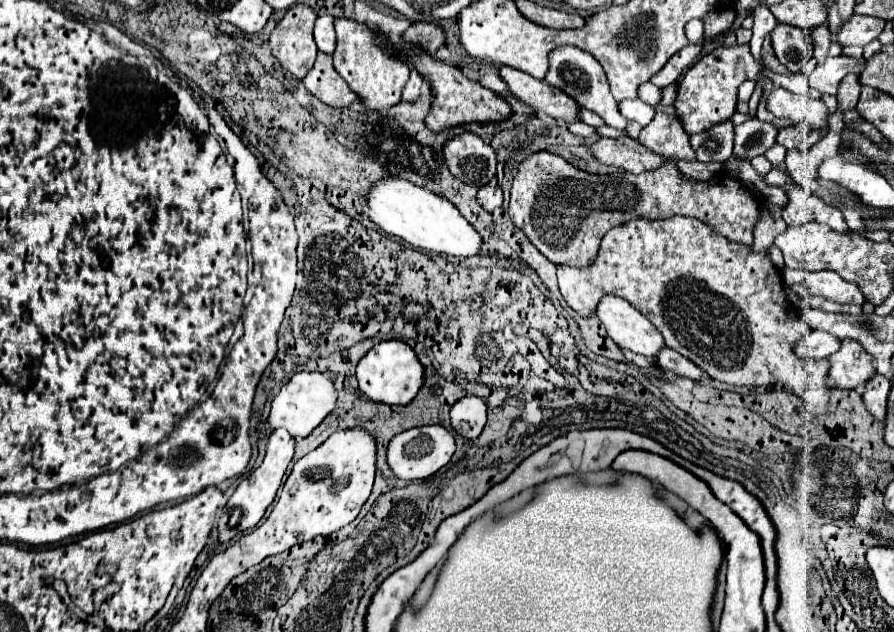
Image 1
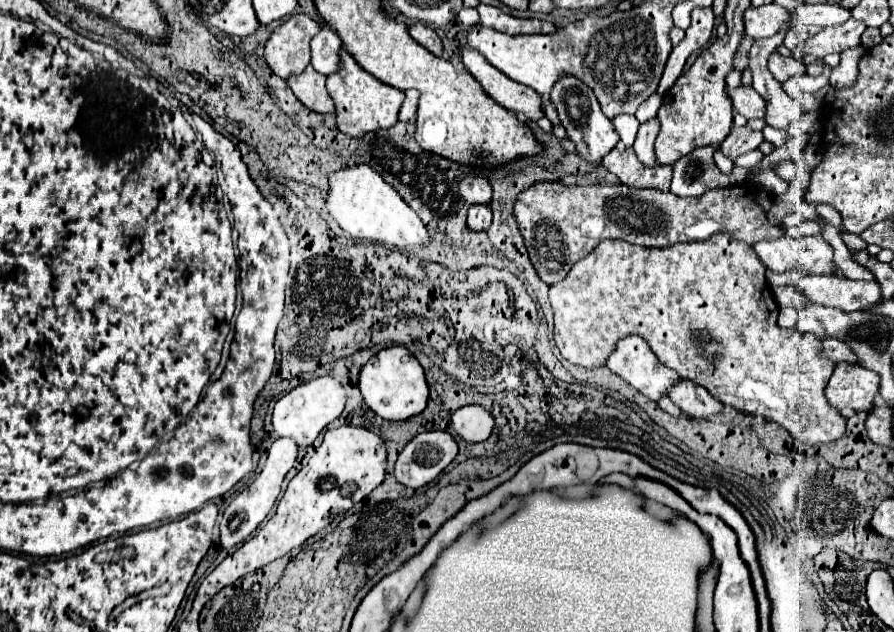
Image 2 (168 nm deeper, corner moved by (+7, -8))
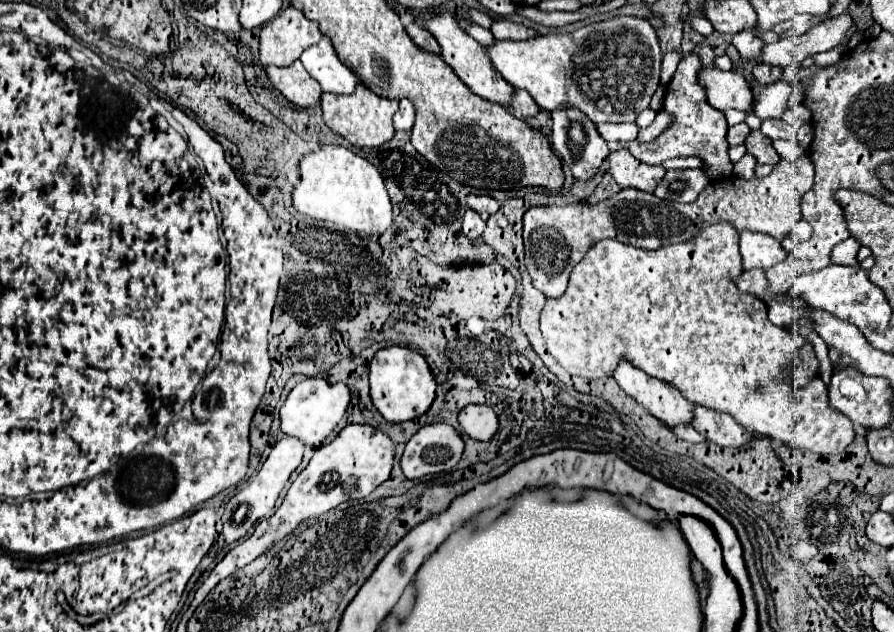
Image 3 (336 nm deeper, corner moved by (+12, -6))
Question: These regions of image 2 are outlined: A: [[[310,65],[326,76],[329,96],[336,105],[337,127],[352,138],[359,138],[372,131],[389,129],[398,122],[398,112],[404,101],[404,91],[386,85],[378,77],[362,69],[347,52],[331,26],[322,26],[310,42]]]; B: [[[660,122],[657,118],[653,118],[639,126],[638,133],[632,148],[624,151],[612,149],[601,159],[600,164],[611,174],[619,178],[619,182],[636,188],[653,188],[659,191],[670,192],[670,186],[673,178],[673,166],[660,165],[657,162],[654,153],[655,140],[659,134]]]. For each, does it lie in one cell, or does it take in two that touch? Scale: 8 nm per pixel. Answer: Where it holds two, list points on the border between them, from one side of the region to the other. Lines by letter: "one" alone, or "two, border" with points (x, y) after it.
A: two, border (342, 46), (339, 51), (339, 66), (335, 72), (331, 72), (326, 76)
B: two, border (632, 148), (634, 154), (645, 164), (650, 166), (658, 164)

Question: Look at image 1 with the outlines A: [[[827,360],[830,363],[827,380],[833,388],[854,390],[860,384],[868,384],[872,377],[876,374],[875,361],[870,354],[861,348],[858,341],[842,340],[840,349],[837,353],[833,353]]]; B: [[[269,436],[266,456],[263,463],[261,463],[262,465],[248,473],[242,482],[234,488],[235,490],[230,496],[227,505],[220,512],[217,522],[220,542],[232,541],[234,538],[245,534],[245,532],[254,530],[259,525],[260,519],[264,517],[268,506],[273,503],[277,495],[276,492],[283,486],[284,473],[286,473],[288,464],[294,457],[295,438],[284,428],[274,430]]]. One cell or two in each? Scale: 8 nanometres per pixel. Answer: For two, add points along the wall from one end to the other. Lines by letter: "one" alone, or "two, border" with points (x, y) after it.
A: one
B: one

